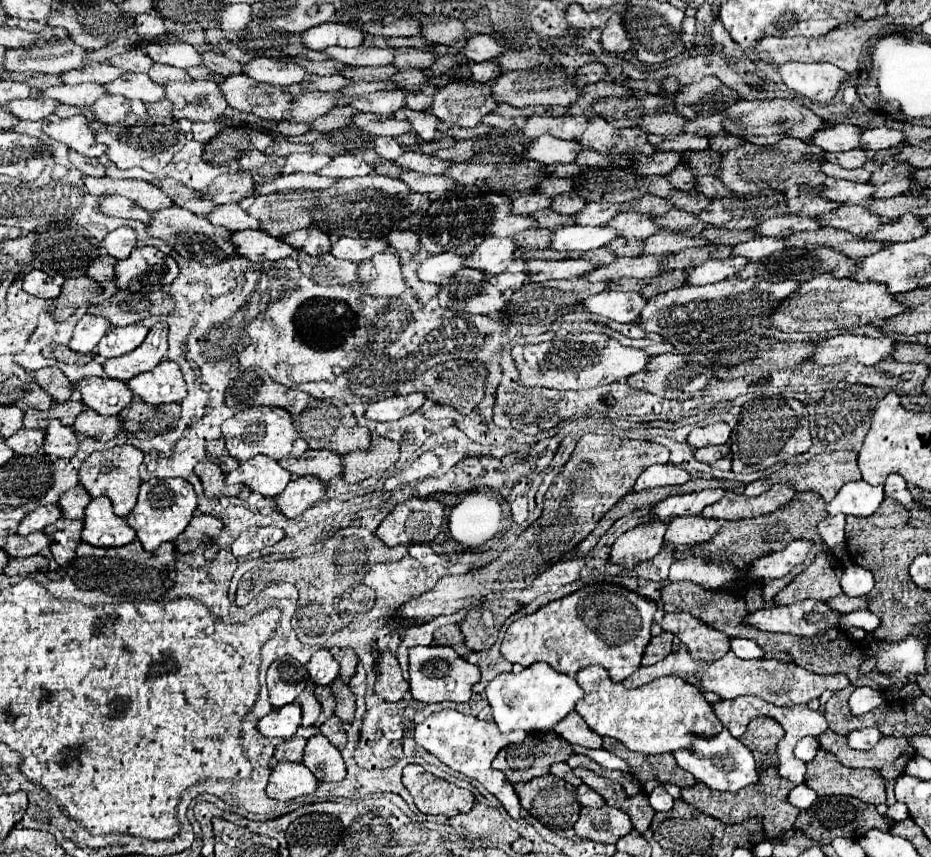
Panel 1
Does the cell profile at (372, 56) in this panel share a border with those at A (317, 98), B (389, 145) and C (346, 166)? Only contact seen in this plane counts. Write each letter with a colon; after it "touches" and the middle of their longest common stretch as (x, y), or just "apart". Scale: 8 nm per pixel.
A: apart
B: apart
C: apart

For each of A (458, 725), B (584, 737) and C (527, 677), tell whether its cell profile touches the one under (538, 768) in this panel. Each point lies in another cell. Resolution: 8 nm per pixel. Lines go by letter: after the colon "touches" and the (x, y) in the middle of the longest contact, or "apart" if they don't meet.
A: touches (498, 753)
B: touches (562, 737)
C: touches (541, 730)

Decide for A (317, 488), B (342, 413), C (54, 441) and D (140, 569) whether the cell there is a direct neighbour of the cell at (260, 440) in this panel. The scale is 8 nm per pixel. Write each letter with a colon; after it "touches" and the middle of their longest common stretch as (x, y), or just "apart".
A: apart
B: touches (299, 433)
C: apart
D: apart

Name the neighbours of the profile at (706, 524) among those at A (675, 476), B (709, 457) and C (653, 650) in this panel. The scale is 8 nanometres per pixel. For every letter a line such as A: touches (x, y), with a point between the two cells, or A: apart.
A: apart
B: apart
C: apart

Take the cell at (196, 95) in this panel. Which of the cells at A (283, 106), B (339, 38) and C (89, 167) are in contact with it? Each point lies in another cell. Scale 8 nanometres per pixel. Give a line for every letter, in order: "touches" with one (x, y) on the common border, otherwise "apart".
A: touches (223, 93)
B: apart
C: apart

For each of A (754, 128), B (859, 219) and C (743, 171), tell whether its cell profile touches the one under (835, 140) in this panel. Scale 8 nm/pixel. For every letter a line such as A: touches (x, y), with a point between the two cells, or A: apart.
A: touches (818, 130)
B: apart
C: touches (817, 145)

